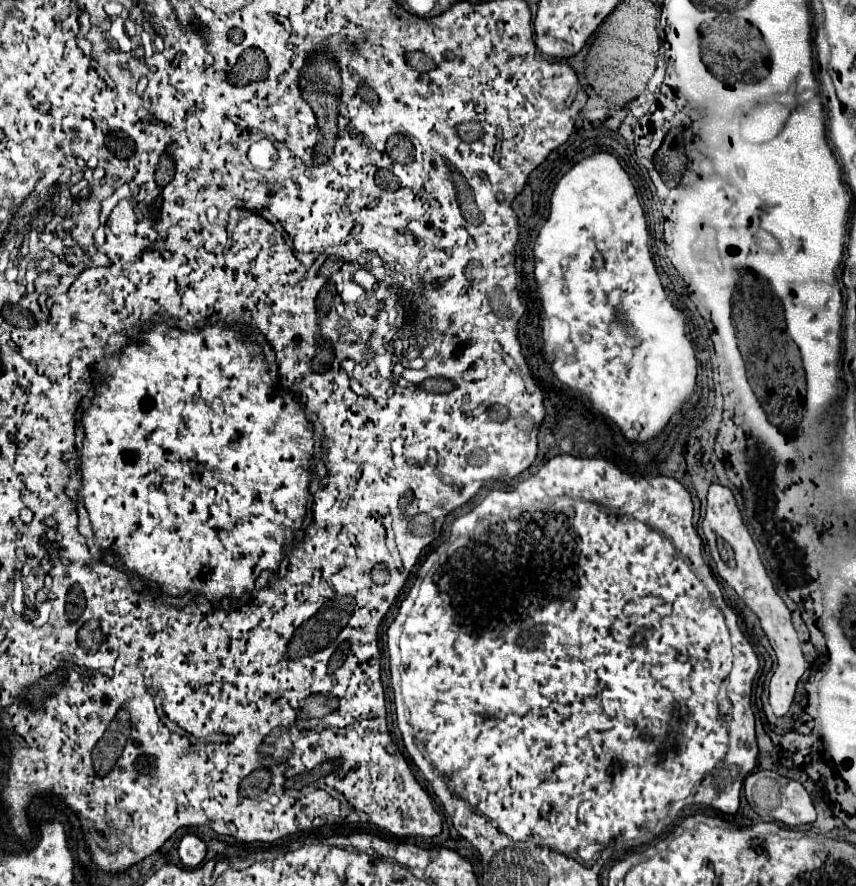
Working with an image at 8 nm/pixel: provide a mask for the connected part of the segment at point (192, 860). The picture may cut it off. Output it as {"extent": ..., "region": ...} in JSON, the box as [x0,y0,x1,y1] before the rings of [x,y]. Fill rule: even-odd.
{"extent":[179,834,207,868],"region":[[[193,834],[183,836],[183,840],[179,842],[179,858],[185,868],[197,868],[205,858],[205,850],[207,848],[205,848],[203,840],[199,840]]]}

